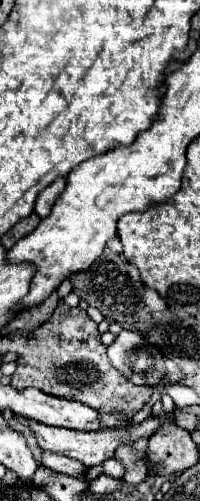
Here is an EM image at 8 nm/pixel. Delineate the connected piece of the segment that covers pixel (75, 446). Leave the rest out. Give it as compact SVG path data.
M174 411L170 413L162 413L158 417L148 417L144 419L142 423L128 423L124 427L106 427L102 431L74 431L74 429L62 429L62 427L52 427L52 425L42 425L42 423L34 423L34 421L28 421L28 425L32 427L34 431L34 437L38 441L38 445L48 451L48 453L54 453L54 455L66 455L66 457L72 457L72 459L78 459L82 461L84 465L92 467L92 465L100 465L102 461L114 457L112 453L120 447L120 445L130 445L138 439L150 439L150 435L162 427L164 423L176 423L176 415Z

